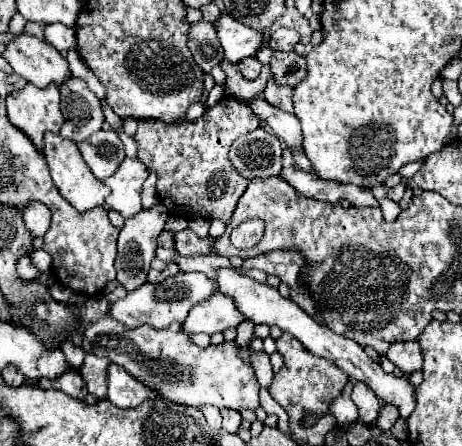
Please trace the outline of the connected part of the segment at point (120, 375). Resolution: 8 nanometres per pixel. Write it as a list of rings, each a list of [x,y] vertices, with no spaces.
[[[110,364],[108,368],[108,400],[118,408],[136,408],[146,400],[156,400],[160,394],[150,386],[130,376],[122,366]]]

